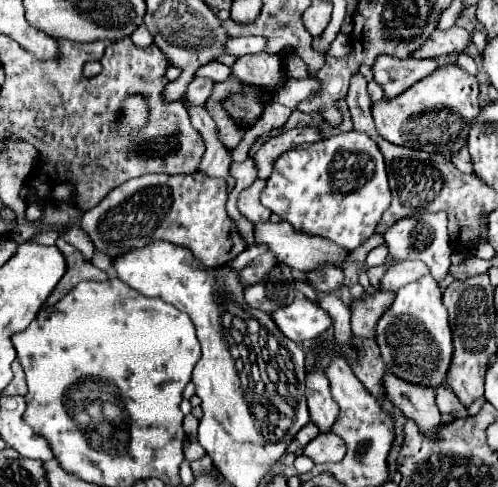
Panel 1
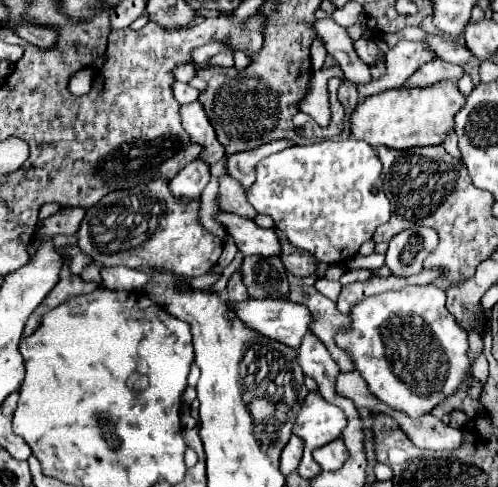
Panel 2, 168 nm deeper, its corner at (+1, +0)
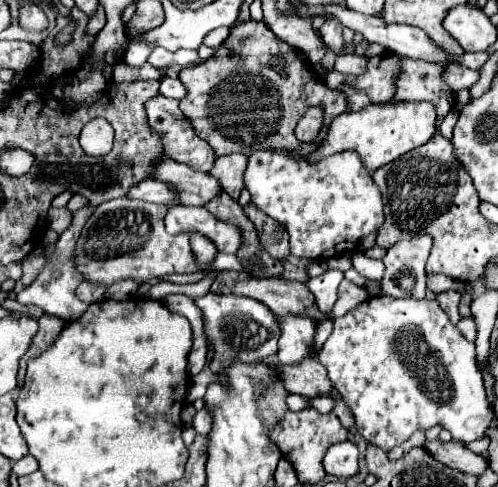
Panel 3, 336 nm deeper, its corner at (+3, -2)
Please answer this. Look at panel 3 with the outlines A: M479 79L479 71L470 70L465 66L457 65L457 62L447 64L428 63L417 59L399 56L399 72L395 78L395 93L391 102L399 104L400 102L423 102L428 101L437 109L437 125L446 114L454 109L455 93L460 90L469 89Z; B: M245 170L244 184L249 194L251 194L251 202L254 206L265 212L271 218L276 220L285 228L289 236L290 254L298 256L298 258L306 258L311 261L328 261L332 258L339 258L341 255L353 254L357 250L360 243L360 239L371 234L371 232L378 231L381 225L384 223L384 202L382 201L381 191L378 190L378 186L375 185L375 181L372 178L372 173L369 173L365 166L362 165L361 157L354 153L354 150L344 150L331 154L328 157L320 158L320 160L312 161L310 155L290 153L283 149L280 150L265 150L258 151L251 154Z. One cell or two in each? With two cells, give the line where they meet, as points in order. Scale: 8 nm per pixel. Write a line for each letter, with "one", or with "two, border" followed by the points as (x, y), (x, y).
A: two, border (447, 64), (443, 70), (442, 78), (454, 93)
B: one

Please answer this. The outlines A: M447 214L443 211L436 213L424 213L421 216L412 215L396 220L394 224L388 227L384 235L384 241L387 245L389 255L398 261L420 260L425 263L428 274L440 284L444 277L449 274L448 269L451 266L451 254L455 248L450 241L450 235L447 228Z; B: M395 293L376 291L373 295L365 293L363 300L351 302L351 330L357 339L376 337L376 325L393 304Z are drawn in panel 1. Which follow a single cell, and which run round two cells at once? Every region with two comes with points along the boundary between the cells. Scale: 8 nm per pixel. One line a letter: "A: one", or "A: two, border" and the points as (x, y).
A: one
B: one

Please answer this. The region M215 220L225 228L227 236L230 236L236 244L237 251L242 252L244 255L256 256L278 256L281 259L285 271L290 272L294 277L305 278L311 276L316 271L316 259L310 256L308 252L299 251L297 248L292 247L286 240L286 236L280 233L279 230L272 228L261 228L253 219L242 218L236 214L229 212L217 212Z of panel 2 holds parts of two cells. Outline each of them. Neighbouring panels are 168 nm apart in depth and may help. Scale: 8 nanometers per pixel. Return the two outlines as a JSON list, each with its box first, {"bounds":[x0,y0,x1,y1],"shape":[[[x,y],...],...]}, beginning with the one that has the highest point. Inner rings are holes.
[{"bounds":[215,212,280,256],"shape":[[[217,212],[215,220],[225,228],[236,244],[237,251],[244,255],[279,256],[280,242],[272,228],[261,228],[253,219],[242,218],[229,212]]]},{"bounds":[275,229,316,278],"shape":[[[275,229],[280,242],[281,253],[278,258],[281,259],[285,271],[290,272],[294,277],[305,278],[311,276],[316,271],[316,259],[310,256],[308,252],[299,251],[292,247],[286,240],[286,236]]]}]

